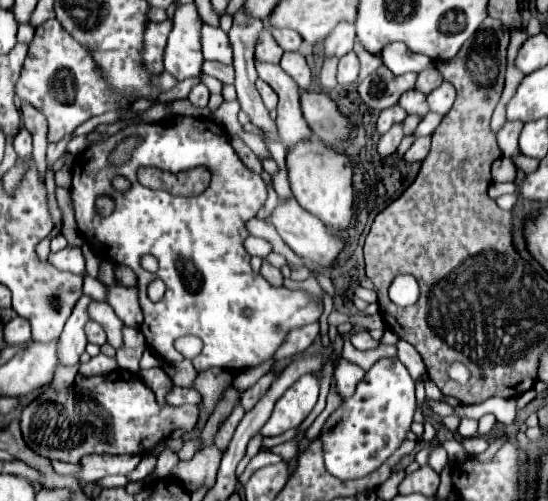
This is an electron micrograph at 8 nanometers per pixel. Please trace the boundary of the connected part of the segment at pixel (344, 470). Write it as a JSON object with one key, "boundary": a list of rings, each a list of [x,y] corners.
{"boundary":[[[383,358],[375,362],[353,398],[345,398],[343,404],[331,414],[321,430],[325,466],[341,480],[363,478],[379,468],[395,448],[405,440],[415,414],[415,382],[399,358]]]}

